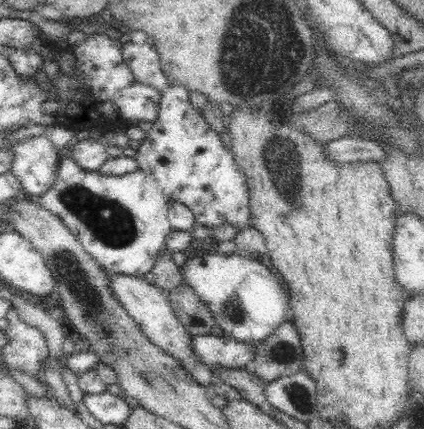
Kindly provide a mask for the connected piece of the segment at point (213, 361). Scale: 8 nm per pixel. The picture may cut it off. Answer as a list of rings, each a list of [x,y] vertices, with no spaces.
[[[221,335],[192,336],[192,349],[208,367],[222,365],[226,368],[244,367],[256,356],[254,344],[237,341]]]

